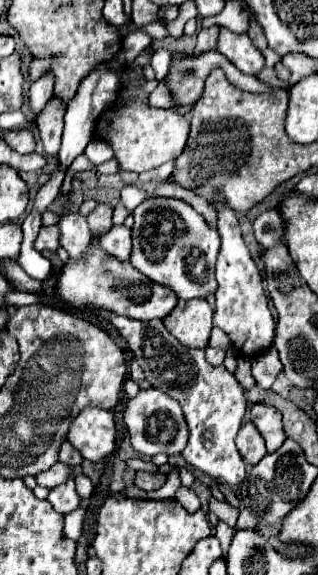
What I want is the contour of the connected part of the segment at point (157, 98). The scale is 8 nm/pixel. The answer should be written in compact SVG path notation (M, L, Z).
M156 88L150 96L148 96L148 106L158 106L158 108L170 108L172 106L172 98L168 94L168 90Z

